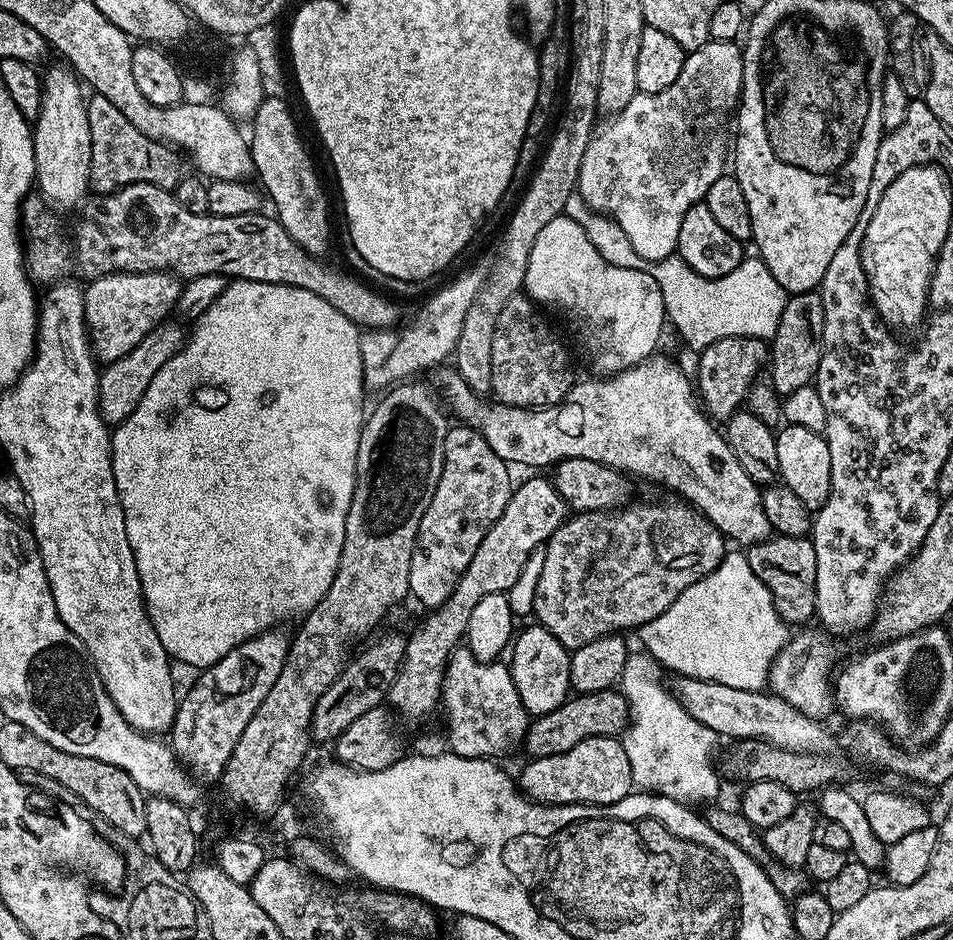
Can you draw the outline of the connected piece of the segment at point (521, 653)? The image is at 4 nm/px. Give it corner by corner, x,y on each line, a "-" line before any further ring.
539,626
528,628
519,636
520,633
510,648
510,667
518,698
522,698
522,706
528,711
529,717
535,718
562,706
565,700
569,699
570,652
562,647
558,638
554,638
554,634

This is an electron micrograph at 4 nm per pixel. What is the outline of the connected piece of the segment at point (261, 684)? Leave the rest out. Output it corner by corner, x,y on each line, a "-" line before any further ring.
280,630
259,632
254,638
239,644
226,658
214,662
199,673
200,676
192,684
188,693
179,697
176,706
176,717
170,729
170,747
185,765
200,768
199,779
217,783
224,774
224,768
230,762
230,754
234,754
234,746
238,746
238,738
242,738
242,730
250,726
250,718
254,718
254,710
262,706
262,698
270,694
270,686
278,682
278,674
282,674
282,666
286,662
289,637
283,636

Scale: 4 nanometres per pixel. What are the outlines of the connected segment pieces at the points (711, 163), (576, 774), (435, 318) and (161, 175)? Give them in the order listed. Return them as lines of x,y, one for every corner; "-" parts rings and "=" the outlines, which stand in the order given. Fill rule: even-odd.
710,38
705,44
698,46
698,50
685,55
682,74
678,74
678,78
674,78
674,82
670,86
666,86
666,90
662,90
658,94
640,92
634,98
630,98
630,102
626,102
623,110
607,121
608,125
605,126
604,132
597,131
593,140
588,144
588,149
582,158
582,166
580,167
578,194
592,211
599,212
601,216
611,216
615,224
622,226
626,238
630,238
630,246
634,246
634,250
638,250
638,254
646,262
664,260
677,251
678,230
682,230
682,218
686,214
686,210
690,210
694,205
701,203
706,190
710,190
711,184
718,182
718,178
725,175
724,155
727,152
729,155
730,152
730,117
737,111
740,103
740,91
742,90
743,81
743,47
735,40
713,40
=
591,736
574,750
550,758
532,758
518,775
518,787
529,800
538,804
613,804
626,798
634,785
630,758
615,736
=
468,272
465,276
457,278
453,284
445,286
441,292
436,292
420,308
420,313
413,318
412,324
405,323
395,330
368,330
360,337
360,349
362,350
362,362
364,363
364,386
369,393
383,393
385,390
407,381
416,371
424,372
427,368
435,369
443,365
444,360
453,355
458,342
458,334
462,334
462,324
466,322
466,312
470,310
470,304
480,292
480,285
483,284
485,273
=
92,94
86,103
90,122
90,188
93,193
117,192
127,184
153,184
175,189
182,175
182,156
175,147
146,138
142,130
130,126
126,114
107,98

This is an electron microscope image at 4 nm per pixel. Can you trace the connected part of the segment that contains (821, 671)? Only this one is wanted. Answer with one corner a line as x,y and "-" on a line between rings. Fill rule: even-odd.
808,630
797,631
800,633
796,637
793,635
777,654
769,670
767,683
771,691
786,702
790,702
790,706
794,706
810,718
820,720
834,712
834,684
830,679
833,675
832,644
823,631
820,631
821,633
804,631

